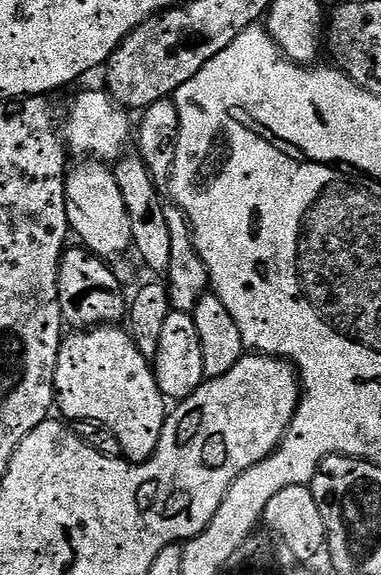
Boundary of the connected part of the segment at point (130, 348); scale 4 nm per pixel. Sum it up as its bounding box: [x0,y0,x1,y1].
[54,325,170,463]

